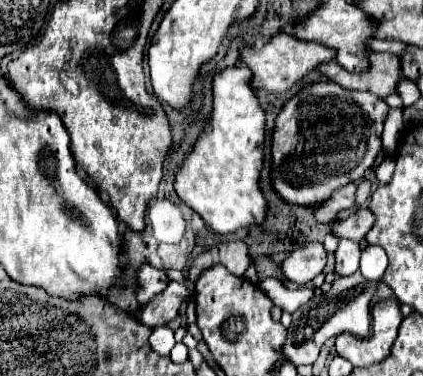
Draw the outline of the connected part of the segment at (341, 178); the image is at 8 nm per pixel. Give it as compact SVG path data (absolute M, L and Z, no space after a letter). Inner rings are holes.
M335 82L311 84L303 88L299 94L295 94L277 116L275 132L273 132L271 178L279 196L287 204L315 206L329 200L333 192L339 190L341 186L347 186L363 178L363 174L373 166L377 154L383 150L381 134L383 134L383 124L387 120L387 114L389 114L389 106L383 100L373 98L373 94L345 90Z

